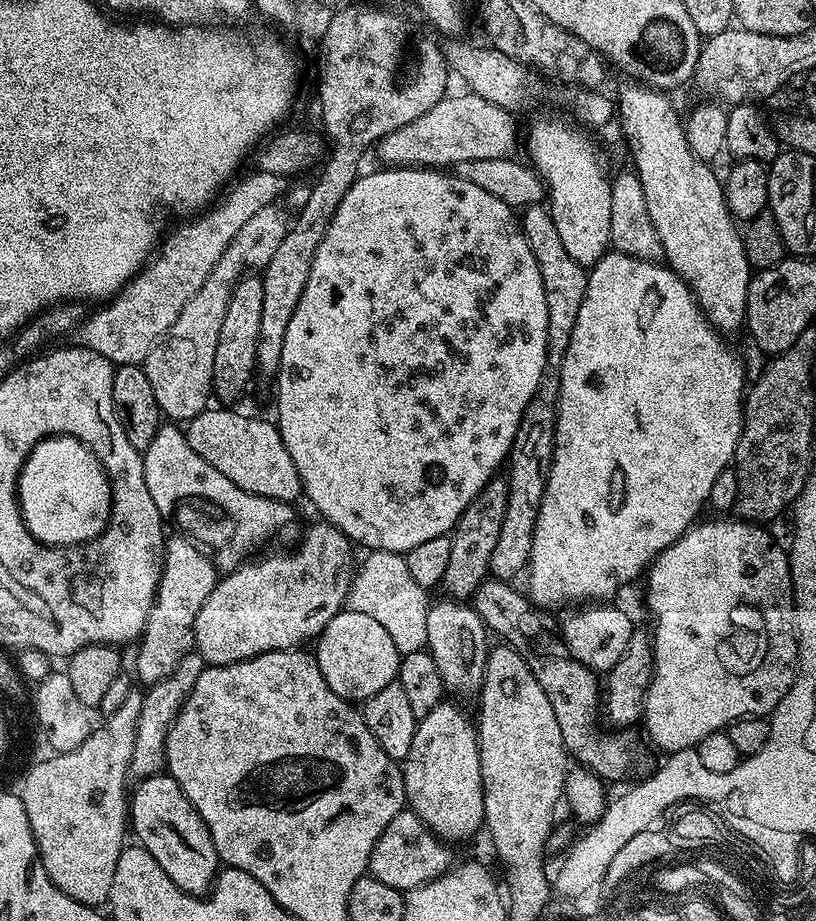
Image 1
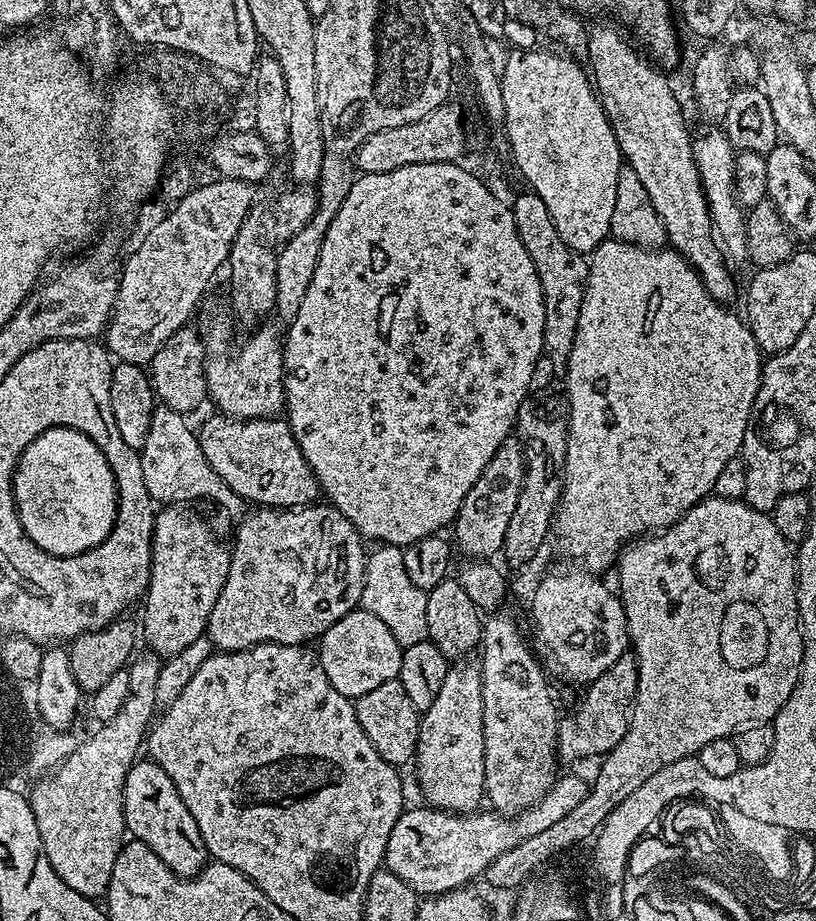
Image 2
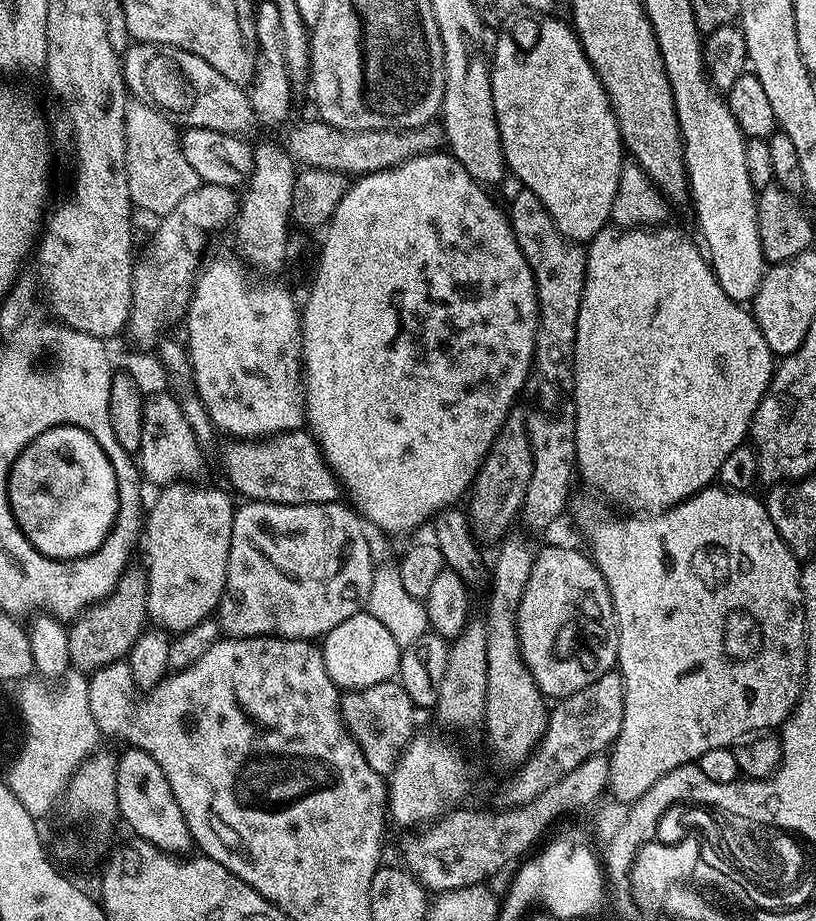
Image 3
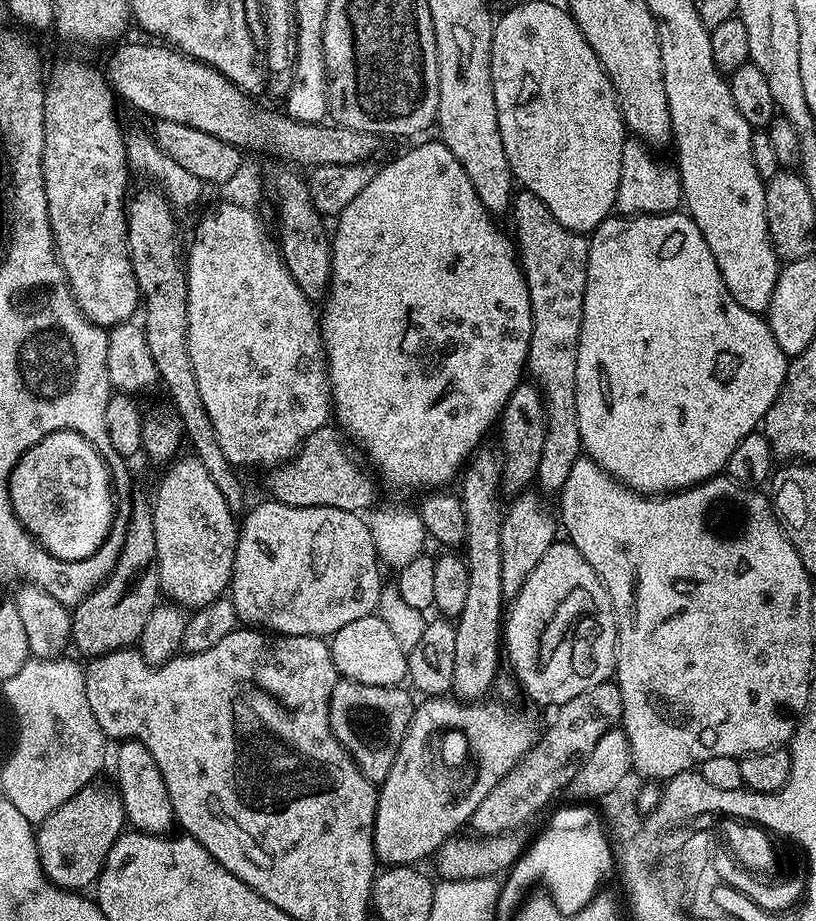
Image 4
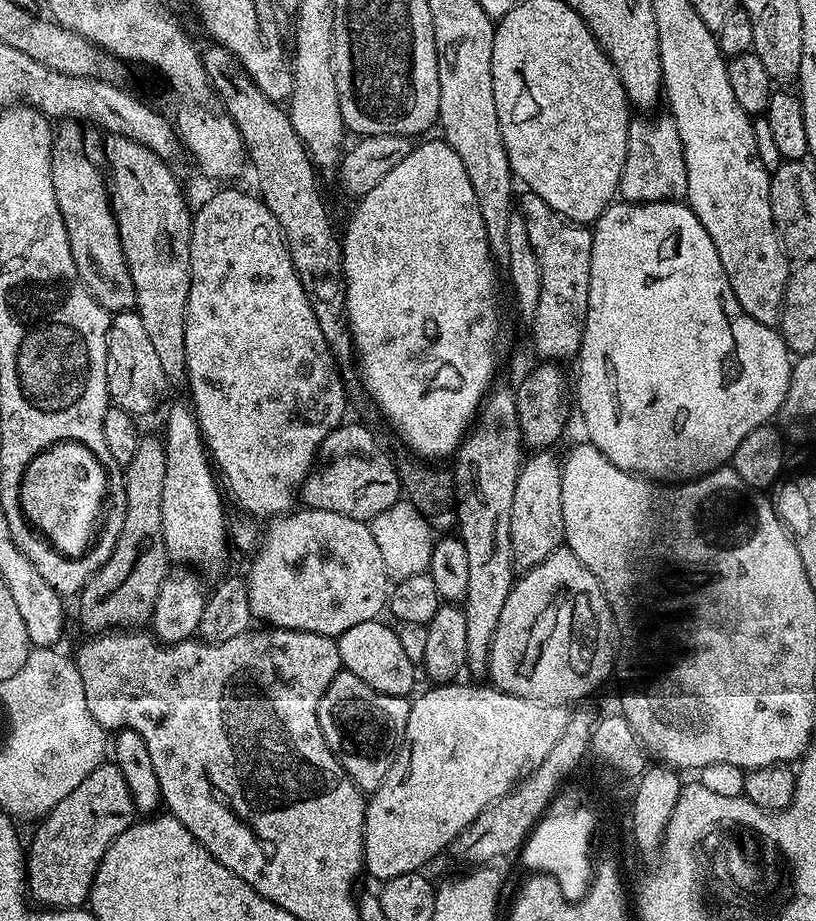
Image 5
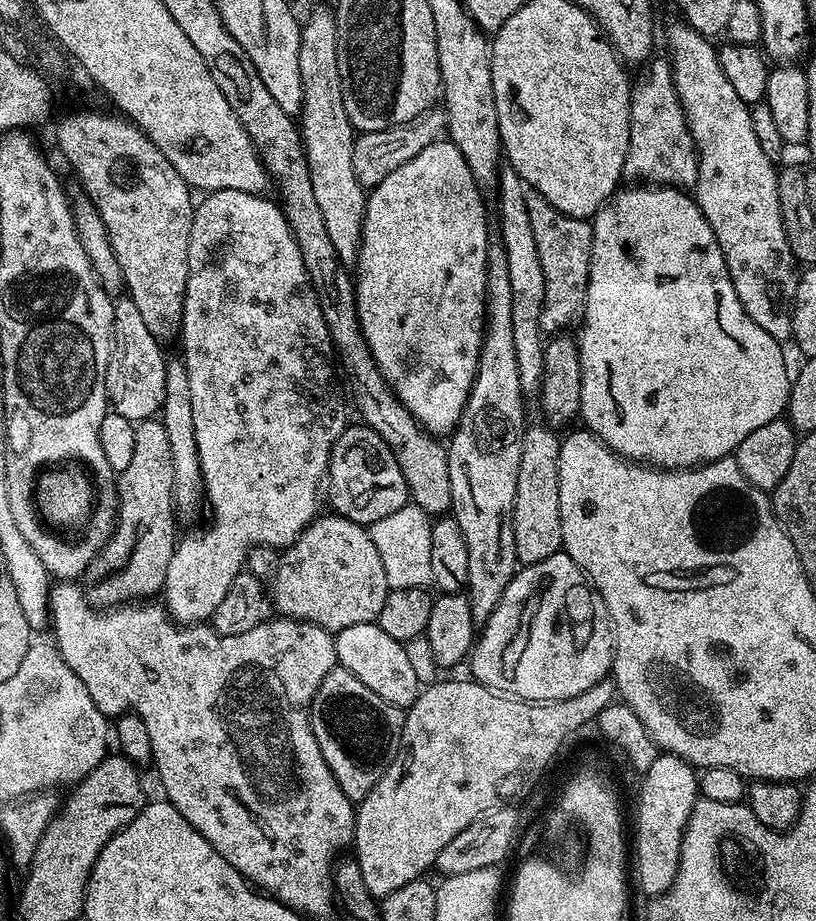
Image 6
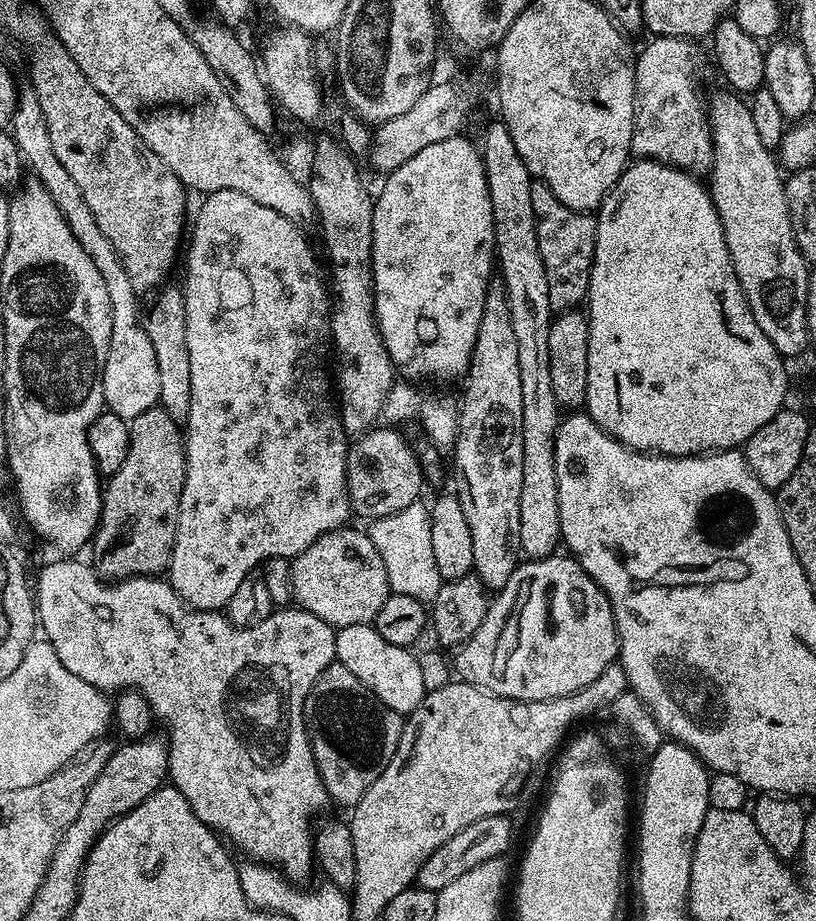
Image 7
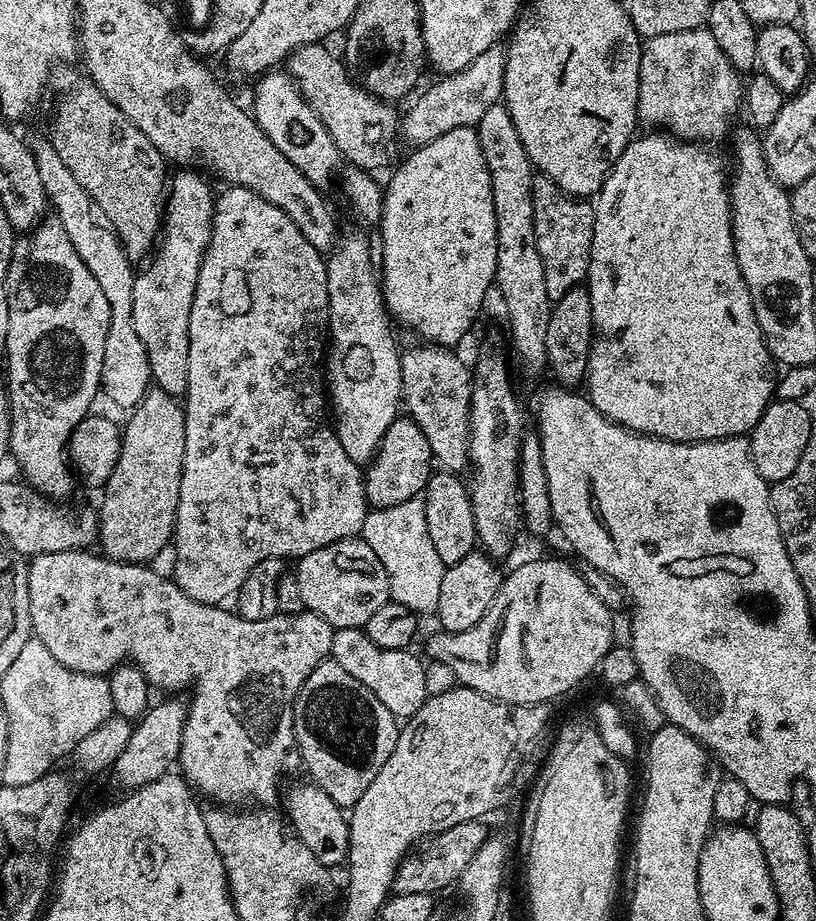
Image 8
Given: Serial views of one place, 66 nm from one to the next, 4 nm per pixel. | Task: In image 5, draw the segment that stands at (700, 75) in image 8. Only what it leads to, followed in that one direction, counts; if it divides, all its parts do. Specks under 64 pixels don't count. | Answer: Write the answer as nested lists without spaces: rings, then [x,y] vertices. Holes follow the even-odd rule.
[[[648,114],[645,120],[629,119],[628,122],[628,141],[626,142],[626,162],[622,166],[622,178],[620,179],[620,190],[618,193],[621,201],[629,204],[649,204],[650,202],[662,202],[663,200],[679,200],[683,201],[688,194],[686,186],[686,158],[682,150],[682,138],[678,138],[678,126],[672,121],[671,115],[663,114],[664,116],[652,116],[656,114]]]

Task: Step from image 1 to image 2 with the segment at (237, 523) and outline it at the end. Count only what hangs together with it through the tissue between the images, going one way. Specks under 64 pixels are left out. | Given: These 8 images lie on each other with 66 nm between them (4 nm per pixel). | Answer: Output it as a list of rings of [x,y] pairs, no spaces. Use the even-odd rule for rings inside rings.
[[[163,406],[156,407],[152,412],[150,430],[146,433],[146,446],[142,446],[138,451],[142,462],[142,478],[146,478],[146,490],[150,490],[153,501],[164,506],[172,506],[177,502],[192,502],[188,500],[217,500],[220,504],[237,503],[238,497],[234,490],[230,490],[230,486],[226,486],[226,482],[222,482],[222,478],[214,474],[210,462],[206,462],[199,435],[184,420],[187,420],[185,413]]]

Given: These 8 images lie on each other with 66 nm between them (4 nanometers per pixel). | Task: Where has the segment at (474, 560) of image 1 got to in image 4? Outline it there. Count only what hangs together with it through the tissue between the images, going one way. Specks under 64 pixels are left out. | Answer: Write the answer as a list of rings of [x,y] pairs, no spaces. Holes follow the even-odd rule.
[[[521,382],[510,394],[506,402],[504,411],[500,413],[498,432],[500,428],[500,448],[499,455],[502,457],[500,462],[500,488],[503,491],[519,494],[529,487],[536,479],[538,462],[542,458],[542,442],[546,442],[546,418],[544,417],[544,399],[540,396],[540,389],[532,382]]]

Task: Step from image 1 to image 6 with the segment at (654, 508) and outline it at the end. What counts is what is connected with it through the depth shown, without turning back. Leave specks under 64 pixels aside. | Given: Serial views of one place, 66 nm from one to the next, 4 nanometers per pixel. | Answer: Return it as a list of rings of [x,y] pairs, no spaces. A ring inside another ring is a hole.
[[[671,186],[624,187],[613,192],[612,197],[600,207],[591,221],[592,257],[588,297],[582,327],[579,329],[580,336],[578,335],[582,362],[580,416],[588,423],[585,424],[587,431],[593,432],[607,448],[621,458],[665,470],[699,468],[701,464],[731,457],[753,430],[785,415],[788,396],[792,392],[788,364],[784,361],[783,350],[780,349],[783,348],[781,341],[770,338],[770,334],[766,334],[766,330],[762,330],[762,326],[758,326],[754,318],[746,314],[742,302],[738,302],[738,294],[734,294],[734,282],[730,282],[730,274],[718,246],[718,238],[714,238],[714,230],[710,230],[710,222],[706,222],[695,199],[687,191]]]

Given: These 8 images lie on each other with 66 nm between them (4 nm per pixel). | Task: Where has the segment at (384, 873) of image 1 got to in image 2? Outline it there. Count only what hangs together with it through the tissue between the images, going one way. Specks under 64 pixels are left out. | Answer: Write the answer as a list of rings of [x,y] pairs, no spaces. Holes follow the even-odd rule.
[[[561,775],[552,783],[552,788],[538,801],[531,804],[526,811],[512,814],[501,814],[495,810],[477,810],[467,814],[457,814],[454,812],[441,812],[439,808],[431,806],[419,806],[420,808],[405,807],[404,813],[394,822],[394,830],[390,830],[390,838],[386,842],[384,851],[383,867],[389,872],[393,872],[416,891],[417,897],[431,898],[440,896],[443,892],[453,892],[455,888],[462,888],[471,885],[471,880],[479,881],[483,877],[484,871],[498,858],[500,854],[506,854],[508,850],[514,850],[526,838],[534,838],[534,834],[542,834],[549,826],[554,826],[554,822],[559,822],[565,814],[570,814],[570,810],[575,810],[582,798],[588,796],[589,781],[583,780],[580,776]]]

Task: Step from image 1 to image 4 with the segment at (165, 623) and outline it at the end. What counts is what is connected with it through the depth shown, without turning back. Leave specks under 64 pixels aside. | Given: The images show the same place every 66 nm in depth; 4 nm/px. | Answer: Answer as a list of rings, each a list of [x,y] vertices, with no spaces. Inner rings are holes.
[[[193,454],[181,455],[171,461],[156,488],[156,500],[151,501],[154,518],[154,546],[158,546],[158,574],[161,593],[171,603],[185,610],[195,610],[214,602],[229,591],[232,583],[232,567],[236,557],[238,520],[226,504],[218,487],[214,486],[209,472]]]

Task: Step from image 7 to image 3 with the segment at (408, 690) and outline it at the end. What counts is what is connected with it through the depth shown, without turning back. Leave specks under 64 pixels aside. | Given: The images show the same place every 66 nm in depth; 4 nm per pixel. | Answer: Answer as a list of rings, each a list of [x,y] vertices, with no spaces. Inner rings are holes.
[[[368,611],[359,612],[346,622],[338,622],[334,630],[322,637],[322,651],[326,662],[326,674],[341,690],[378,686],[378,682],[396,680],[400,671],[401,648],[390,635],[390,630],[378,622]]]

